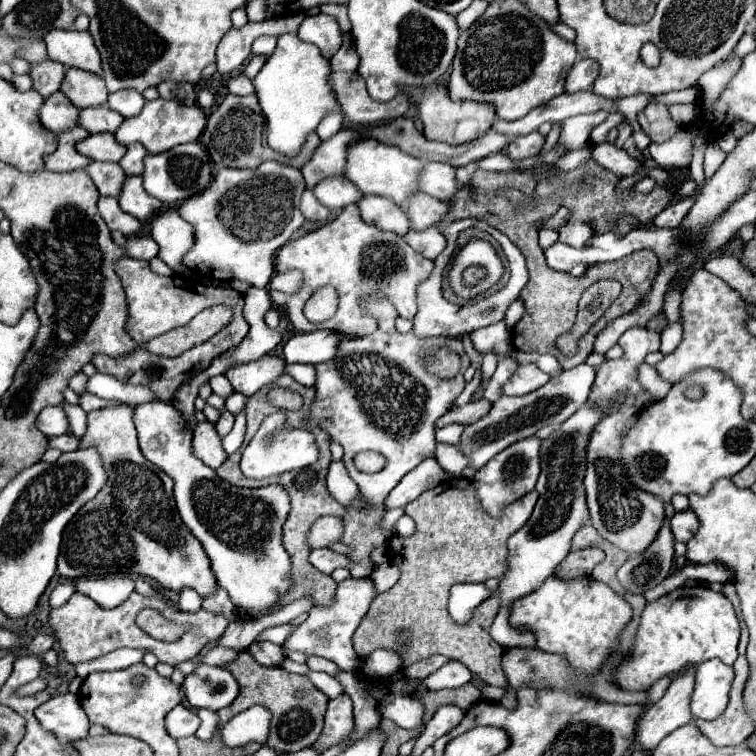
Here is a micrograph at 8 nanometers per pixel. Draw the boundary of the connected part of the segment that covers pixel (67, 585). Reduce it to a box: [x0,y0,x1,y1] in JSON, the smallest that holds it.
[50,580,76,608]

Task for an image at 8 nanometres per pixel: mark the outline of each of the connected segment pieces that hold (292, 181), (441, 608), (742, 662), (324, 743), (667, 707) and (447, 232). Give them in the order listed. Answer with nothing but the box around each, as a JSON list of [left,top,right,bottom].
[[180,160,304,288],[352,478,538,688],[696,656,754,746],[314,694,354,750],[636,668,694,750],[412,218,528,338]]

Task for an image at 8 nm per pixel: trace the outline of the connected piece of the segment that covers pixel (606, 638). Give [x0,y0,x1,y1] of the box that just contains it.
[510,578,632,672]

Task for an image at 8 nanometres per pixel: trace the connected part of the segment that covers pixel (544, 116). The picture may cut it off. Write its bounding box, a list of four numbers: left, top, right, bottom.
[494,92,616,136]

